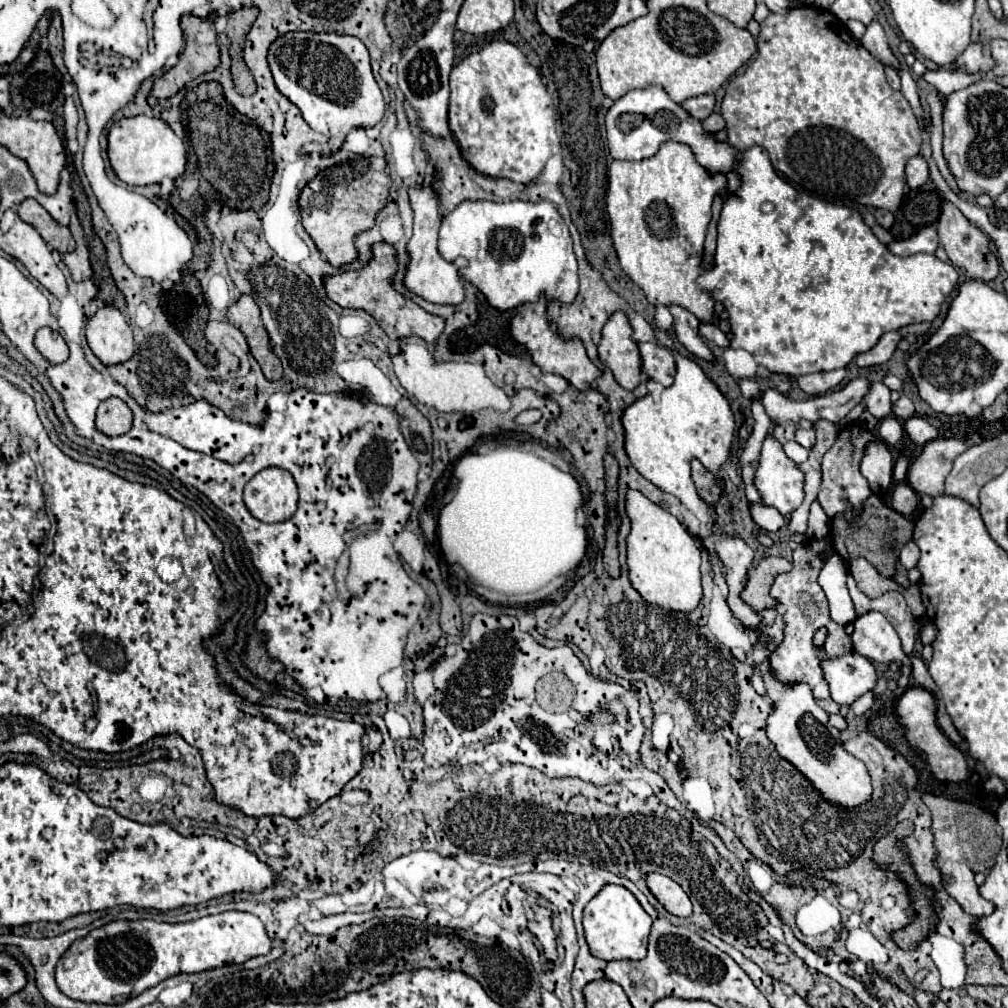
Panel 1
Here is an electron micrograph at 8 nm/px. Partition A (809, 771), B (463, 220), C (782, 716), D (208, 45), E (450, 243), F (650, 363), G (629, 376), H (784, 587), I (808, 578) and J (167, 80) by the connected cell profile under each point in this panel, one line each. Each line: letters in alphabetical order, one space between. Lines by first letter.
A C
B E
D J
F
G
H I

